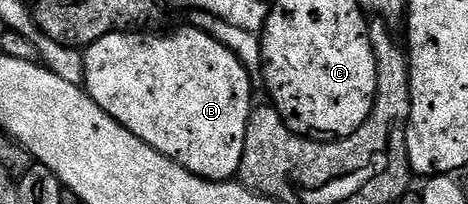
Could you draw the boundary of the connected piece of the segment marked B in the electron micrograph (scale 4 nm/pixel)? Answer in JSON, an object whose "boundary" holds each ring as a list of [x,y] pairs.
{"boundary":[[[190,25],[181,26],[181,30],[176,30],[173,34],[117,32],[102,36],[102,40],[98,40],[93,46],[87,47],[83,51],[84,81],[82,85],[88,91],[89,96],[98,104],[98,108],[105,110],[114,120],[118,120],[118,124],[122,124],[122,128],[134,132],[134,136],[138,136],[138,140],[150,144],[150,148],[154,148],[171,162],[177,162],[179,166],[186,168],[191,174],[196,174],[199,178],[209,178],[211,182],[227,182],[235,179],[240,172],[248,121],[254,109],[254,101],[252,102],[254,87],[246,68],[242,68],[242,60],[238,60],[238,56],[234,56],[234,52],[230,52],[230,48],[226,48],[226,44],[214,40],[214,36],[210,36],[206,32],[195,30]]]}

